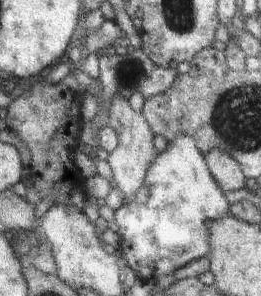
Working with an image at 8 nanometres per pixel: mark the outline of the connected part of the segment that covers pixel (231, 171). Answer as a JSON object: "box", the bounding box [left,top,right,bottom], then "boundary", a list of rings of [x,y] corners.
{"box":[206,149,245,191],"boundary":[[[211,149],[206,152],[206,161],[210,168],[210,173],[217,180],[217,184],[223,190],[232,191],[245,187],[245,175],[240,164],[224,150]]]}

